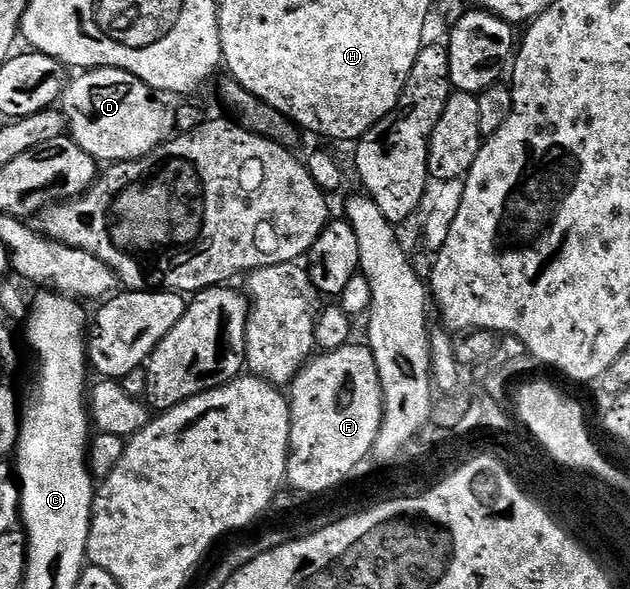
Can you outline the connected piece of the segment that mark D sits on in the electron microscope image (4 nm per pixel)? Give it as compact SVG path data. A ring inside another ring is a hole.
M100 68L88 70L72 77L67 90L62 94L61 109L67 116L70 137L89 156L95 158L99 164L114 164L116 162L132 162L152 154L158 146L162 146L168 137L169 114L163 111L160 99L137 76L127 70L109 70Z

